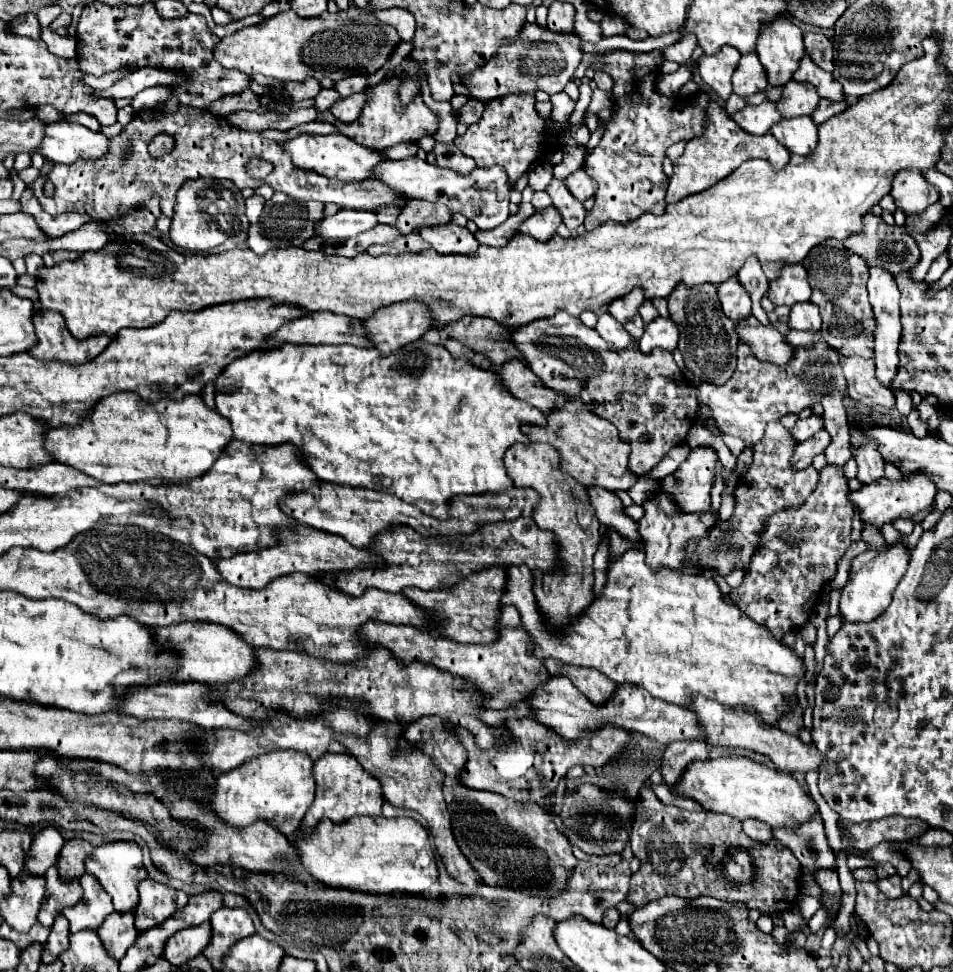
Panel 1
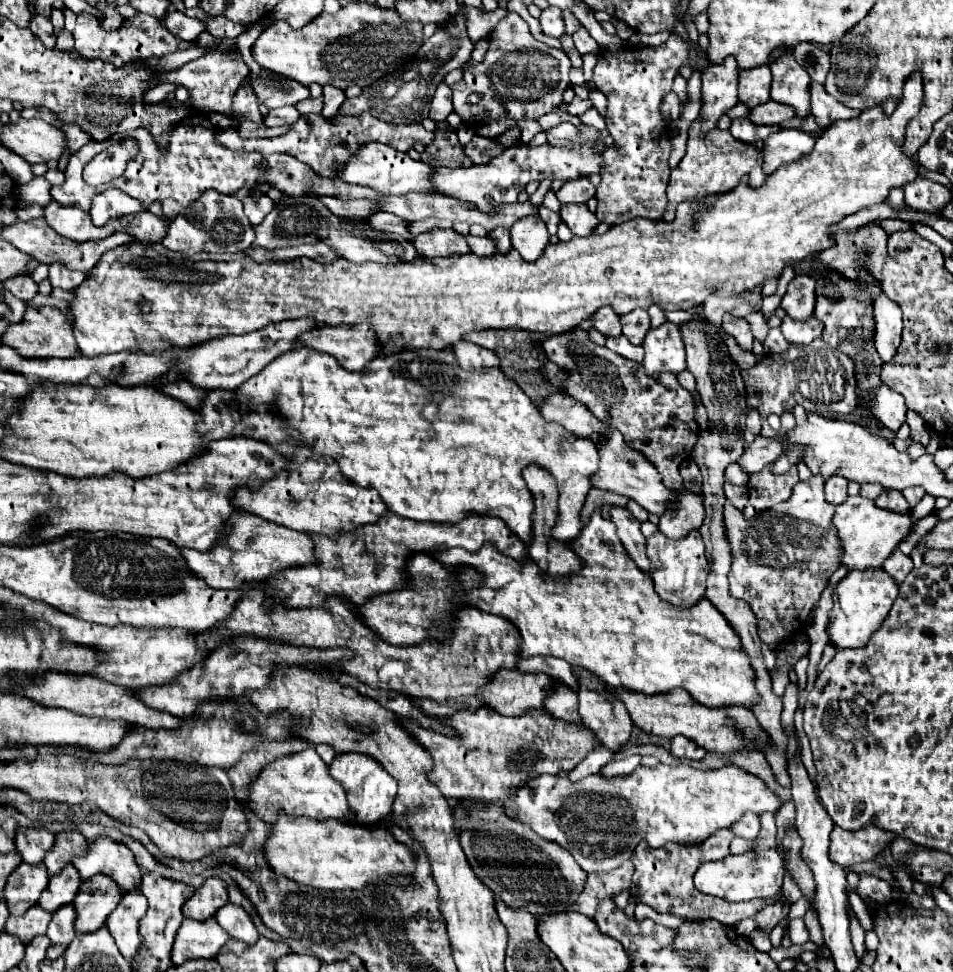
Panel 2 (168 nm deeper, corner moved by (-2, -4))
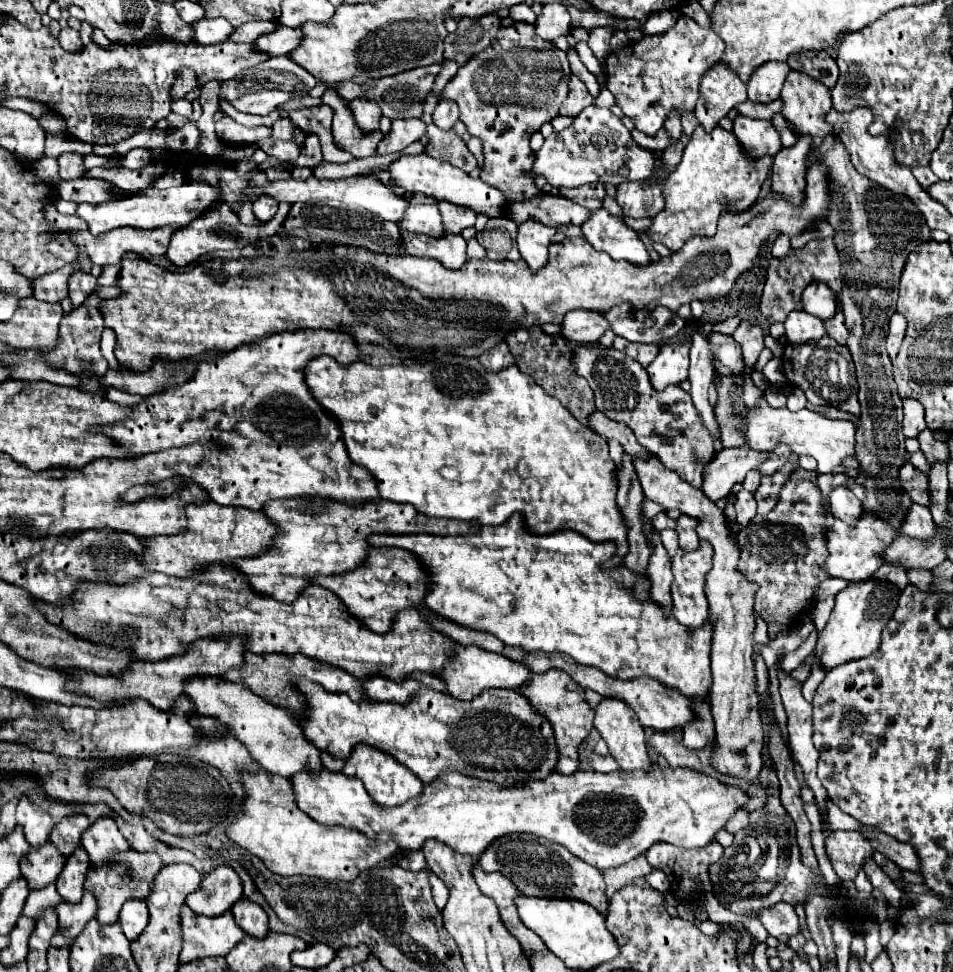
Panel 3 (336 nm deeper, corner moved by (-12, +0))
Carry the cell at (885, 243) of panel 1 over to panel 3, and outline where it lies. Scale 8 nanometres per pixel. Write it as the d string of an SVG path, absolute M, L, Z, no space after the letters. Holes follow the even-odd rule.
M830 237L822 239L818 245L816 241L810 241L808 245L804 245L798 251L790 251L784 259L770 259L770 267L768 267L768 279L764 285L764 293L762 293L762 301L760 301L760 311L762 315L770 321L784 321L788 317L790 311L794 309L802 309L800 303L800 295L804 291L804 287L812 281L822 281L826 283L832 291L840 293L842 291L842 275L840 275L842 263L840 263L840 255L836 251L836 245Z

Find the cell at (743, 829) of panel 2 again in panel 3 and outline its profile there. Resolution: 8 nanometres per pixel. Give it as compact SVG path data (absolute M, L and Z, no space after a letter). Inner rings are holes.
M746 809L738 811L738 813L736 813L736 817L732 817L732 819L730 819L730 823L726 823L726 825L724 825L724 829L726 829L726 831L730 831L730 833L738 833L740 829L748 827L748 815L750 815L750 813L748 813Z

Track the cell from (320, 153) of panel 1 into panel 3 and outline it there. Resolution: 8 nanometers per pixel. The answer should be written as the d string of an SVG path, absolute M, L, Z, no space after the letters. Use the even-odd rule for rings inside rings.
M424 153L402 155L400 159L388 165L388 173L390 173L390 179L398 187L402 187L406 193L424 193L428 197L434 197L436 201L450 201L456 205L464 205L476 213L484 213L490 217L500 217L506 207L506 199L498 189L486 185L482 179L472 179L468 173L460 171L458 167L452 167L450 163L444 163L442 159L434 159Z

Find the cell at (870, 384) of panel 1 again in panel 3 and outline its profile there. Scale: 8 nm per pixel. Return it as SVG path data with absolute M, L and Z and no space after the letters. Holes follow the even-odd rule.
M906 399L904 401L904 435L916 437L922 429L926 429L924 407L916 399Z

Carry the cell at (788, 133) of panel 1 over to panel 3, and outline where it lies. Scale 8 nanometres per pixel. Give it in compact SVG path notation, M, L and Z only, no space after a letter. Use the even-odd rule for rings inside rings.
M800 135L792 147L784 147L780 153L774 155L772 189L784 193L792 205L798 205L802 201L806 177L804 165L810 145L812 139L808 139L808 135Z

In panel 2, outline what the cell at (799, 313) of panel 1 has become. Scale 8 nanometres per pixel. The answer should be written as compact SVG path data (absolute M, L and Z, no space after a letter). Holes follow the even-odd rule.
M788 315L782 319L780 325L782 335L786 337L788 343L796 343L796 345L808 345L814 339L818 339L822 335L822 323L818 323L816 317L808 319L808 321L796 321L790 319Z

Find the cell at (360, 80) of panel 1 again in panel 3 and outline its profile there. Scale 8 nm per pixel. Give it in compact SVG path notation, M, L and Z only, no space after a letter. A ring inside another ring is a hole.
M328 89L322 95L322 103L330 105L334 111L332 135L334 135L336 147L352 153L354 157L376 155L376 145L384 137L380 131L372 131L372 135L360 135L360 129L352 119L352 111L348 111L348 101L340 97L336 89Z

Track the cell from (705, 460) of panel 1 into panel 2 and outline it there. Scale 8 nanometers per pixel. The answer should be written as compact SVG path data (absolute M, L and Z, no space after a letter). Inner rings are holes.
M688 489L678 491L678 495L682 495L682 507L678 507L678 511L670 507L670 511L666 511L666 515L660 517L658 525L658 529L670 539L684 539L690 531L702 525L704 515L702 497L690 493Z

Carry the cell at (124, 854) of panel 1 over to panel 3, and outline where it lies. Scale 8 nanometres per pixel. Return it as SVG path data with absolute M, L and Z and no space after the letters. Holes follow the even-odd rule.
M104 817L90 825L82 835L82 847L86 849L92 867L104 865L118 851L130 851L128 841L120 835L112 817Z

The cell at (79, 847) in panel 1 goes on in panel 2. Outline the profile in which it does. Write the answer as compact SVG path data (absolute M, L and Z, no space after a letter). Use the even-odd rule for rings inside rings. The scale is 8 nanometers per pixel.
M66 829L66 831L56 833L54 845L50 847L50 851L44 857L44 863L50 871L50 875L56 875L58 871L62 871L62 867L66 863L70 863L72 859L76 859L78 855L84 855L86 847L88 847L88 841L76 829Z

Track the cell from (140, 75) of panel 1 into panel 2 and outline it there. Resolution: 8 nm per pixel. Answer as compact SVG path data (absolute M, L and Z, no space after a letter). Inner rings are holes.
M214 51L214 53L206 53L204 57L186 63L184 67L176 69L174 75L166 75L166 79L170 79L170 83L174 85L182 85L190 91L192 99L198 103L200 111L218 111L218 113L230 113L230 105L232 105L232 97L236 95L236 91L240 89L244 77L250 73L248 65L244 63L240 53L224 53L224 51Z

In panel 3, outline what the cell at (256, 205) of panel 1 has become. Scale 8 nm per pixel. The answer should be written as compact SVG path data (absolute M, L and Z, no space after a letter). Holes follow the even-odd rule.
M260 195L260 199L256 199L254 203L254 215L260 221L270 221L278 211L278 203L276 199L270 199L270 195Z

